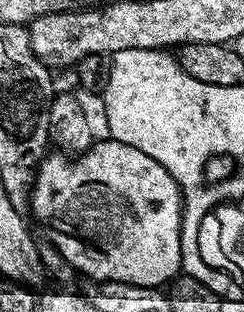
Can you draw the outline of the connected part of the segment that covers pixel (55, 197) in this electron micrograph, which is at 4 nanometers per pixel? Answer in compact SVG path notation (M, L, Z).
M111 138L103 139L97 139L88 151L79 153L75 158L69 158L64 154L45 155L36 171L36 180L32 184L31 219L33 221L36 219L44 227L42 236L54 244L62 257L66 258L66 262L76 268L81 277L88 276L84 278L89 281L109 280L110 282L126 282L134 286L159 289L181 274L184 262L184 247L180 241L180 229L184 227L184 200L180 183L166 170L166 166L154 162L154 158L150 158L150 154L142 154L142 150L134 150L134 146L126 146Z

